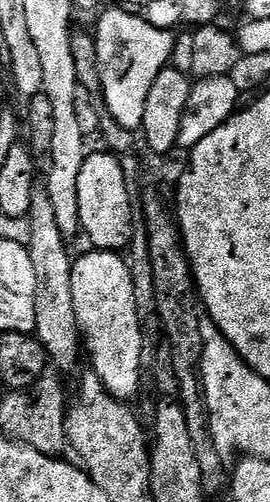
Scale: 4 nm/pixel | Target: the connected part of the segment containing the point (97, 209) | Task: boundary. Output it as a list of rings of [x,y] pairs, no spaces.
[[[92,152],[82,165],[78,177],[78,213],[80,228],[88,235],[96,250],[121,251],[133,235],[131,197],[127,187],[127,172],[118,156],[112,152]]]

